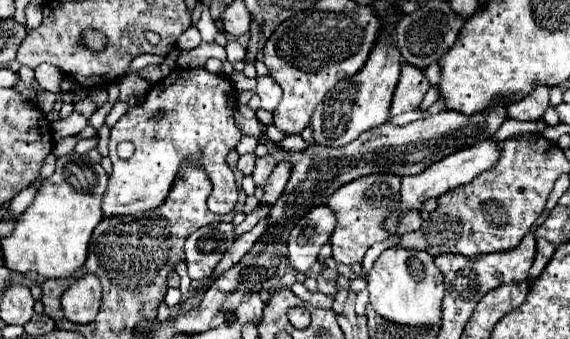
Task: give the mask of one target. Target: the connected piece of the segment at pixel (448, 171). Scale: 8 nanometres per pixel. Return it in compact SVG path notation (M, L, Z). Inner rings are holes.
M485 139L481 143L475 143L471 147L465 147L461 151L455 151L455 155L449 155L437 163L433 163L431 167L427 167L423 173L419 175L409 175L401 179L401 207L403 209L421 209L421 203L425 199L437 199L443 193L447 193L453 187L465 185L469 183L473 177L477 177L483 171L489 171L491 167L495 167L495 163L499 161L501 155L501 141L495 139Z

